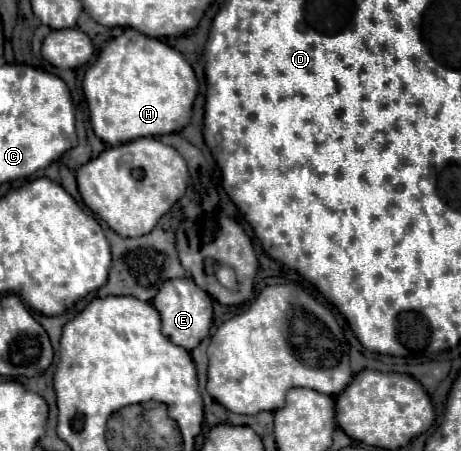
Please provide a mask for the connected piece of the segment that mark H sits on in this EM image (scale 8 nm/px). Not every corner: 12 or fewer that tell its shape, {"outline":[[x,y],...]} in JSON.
{"outline":[[136,29],[84,77],[106,145],[182,131],[198,81]]}

